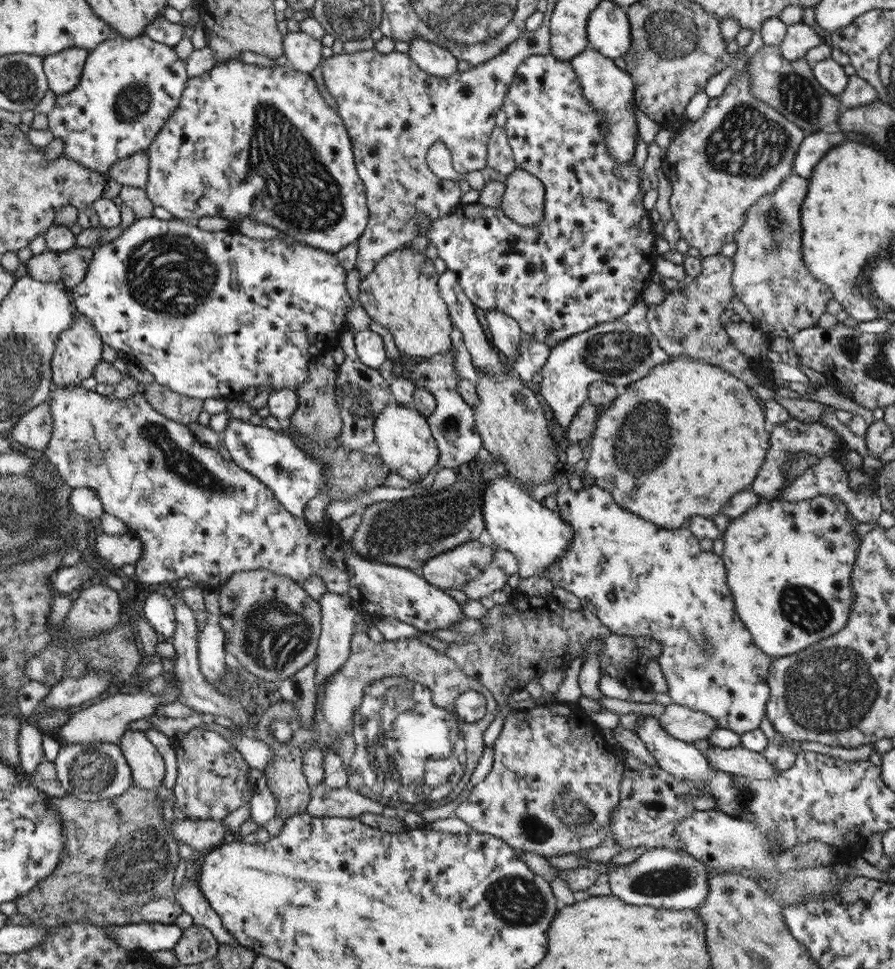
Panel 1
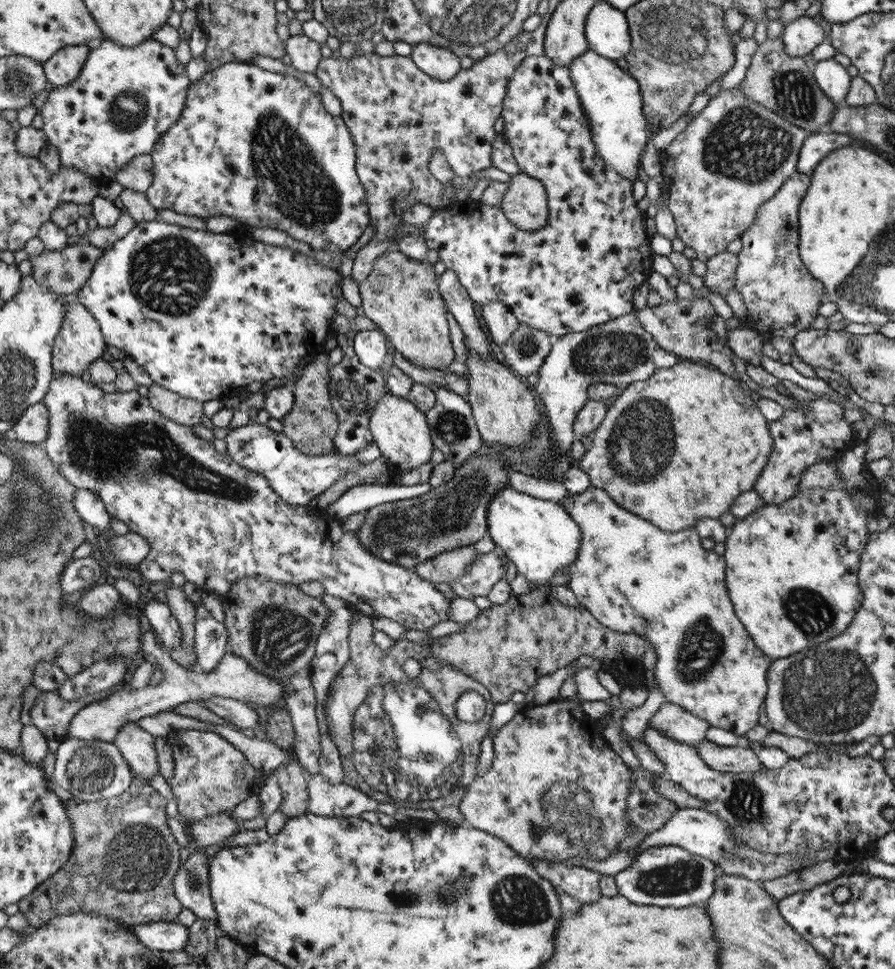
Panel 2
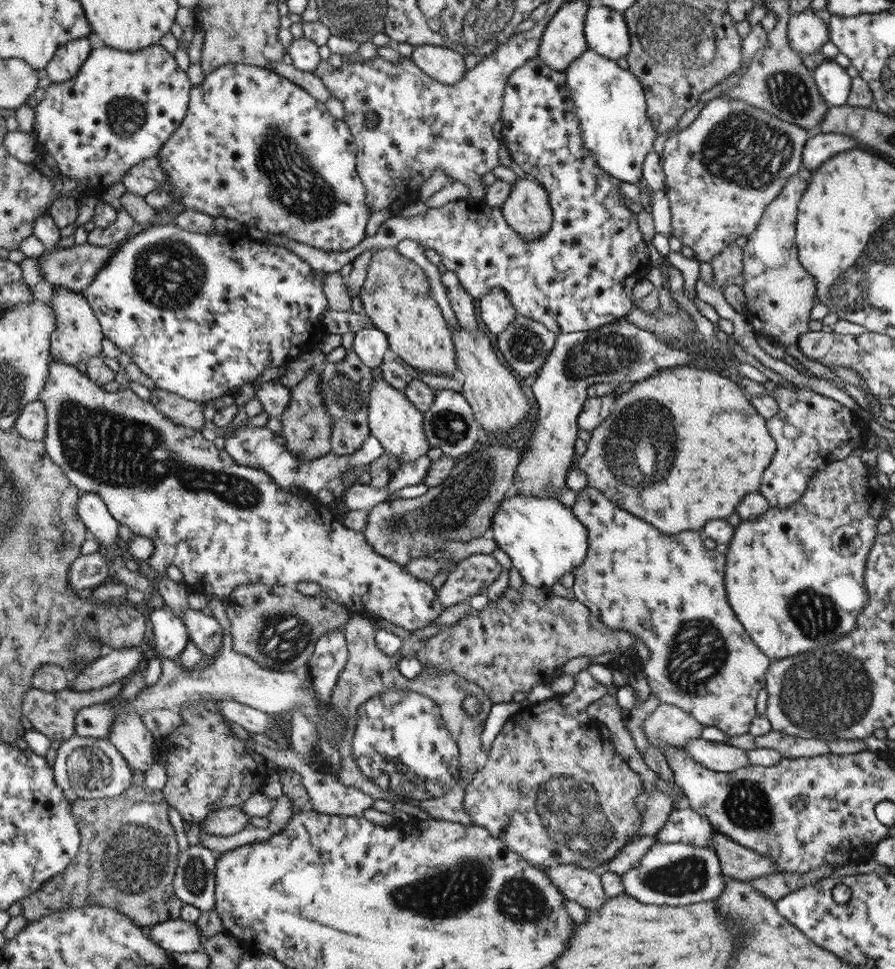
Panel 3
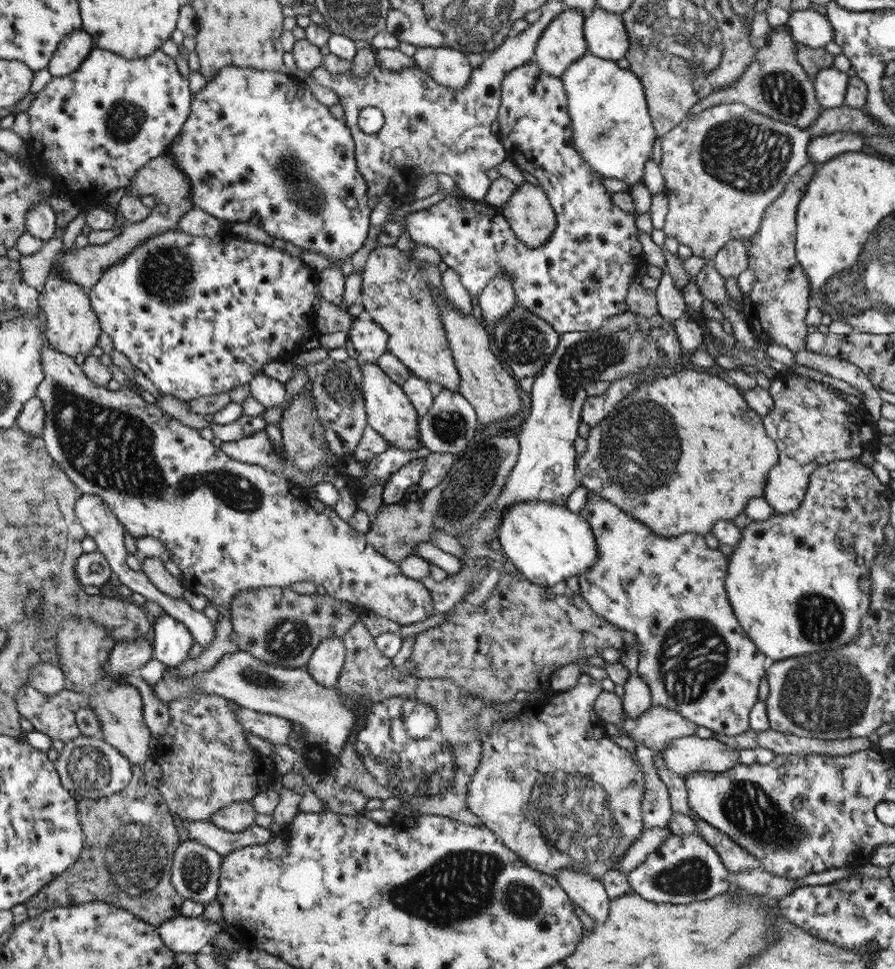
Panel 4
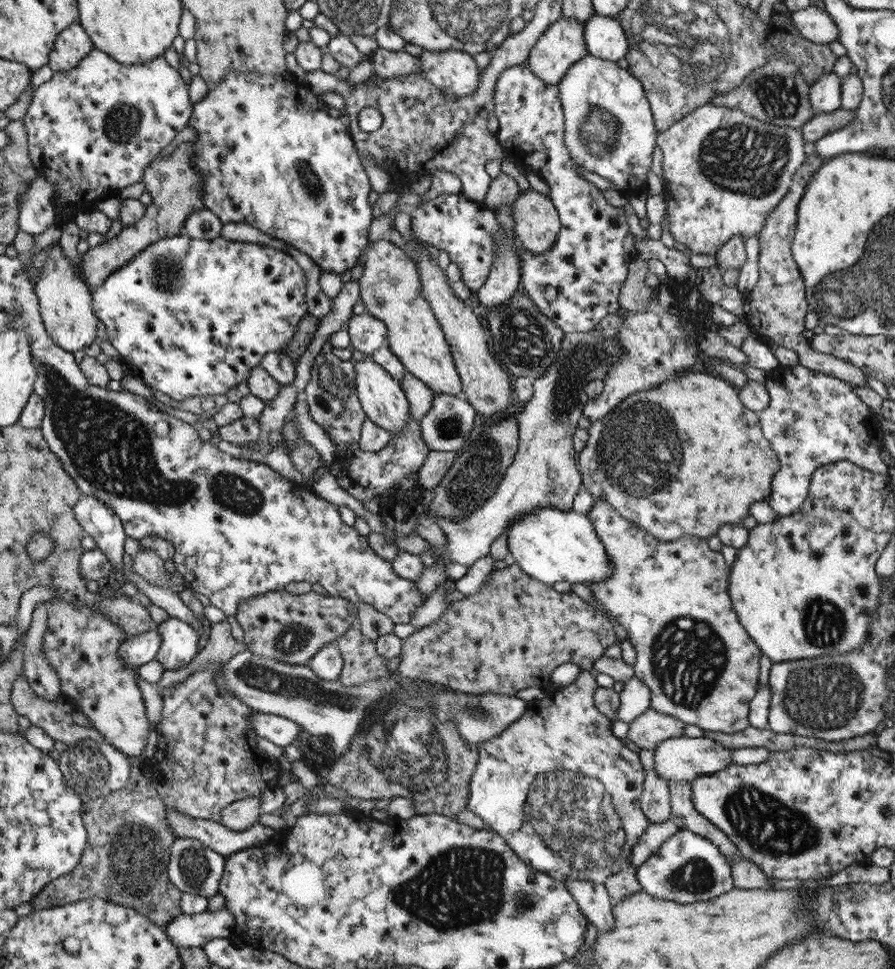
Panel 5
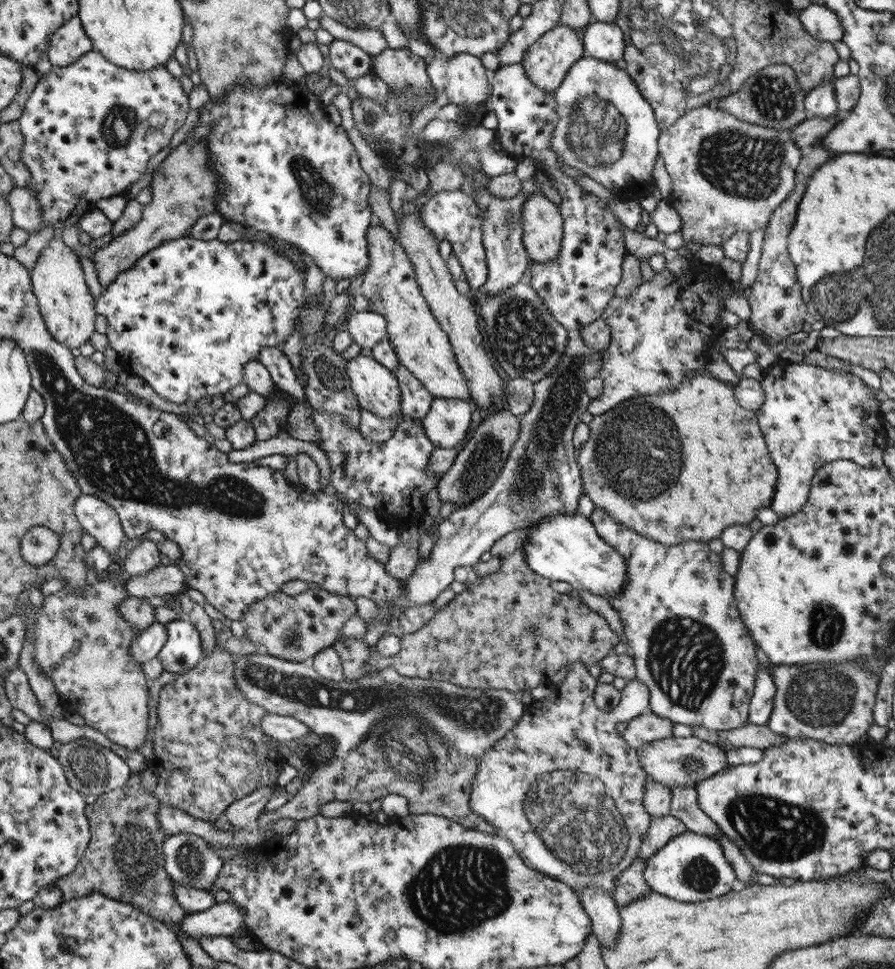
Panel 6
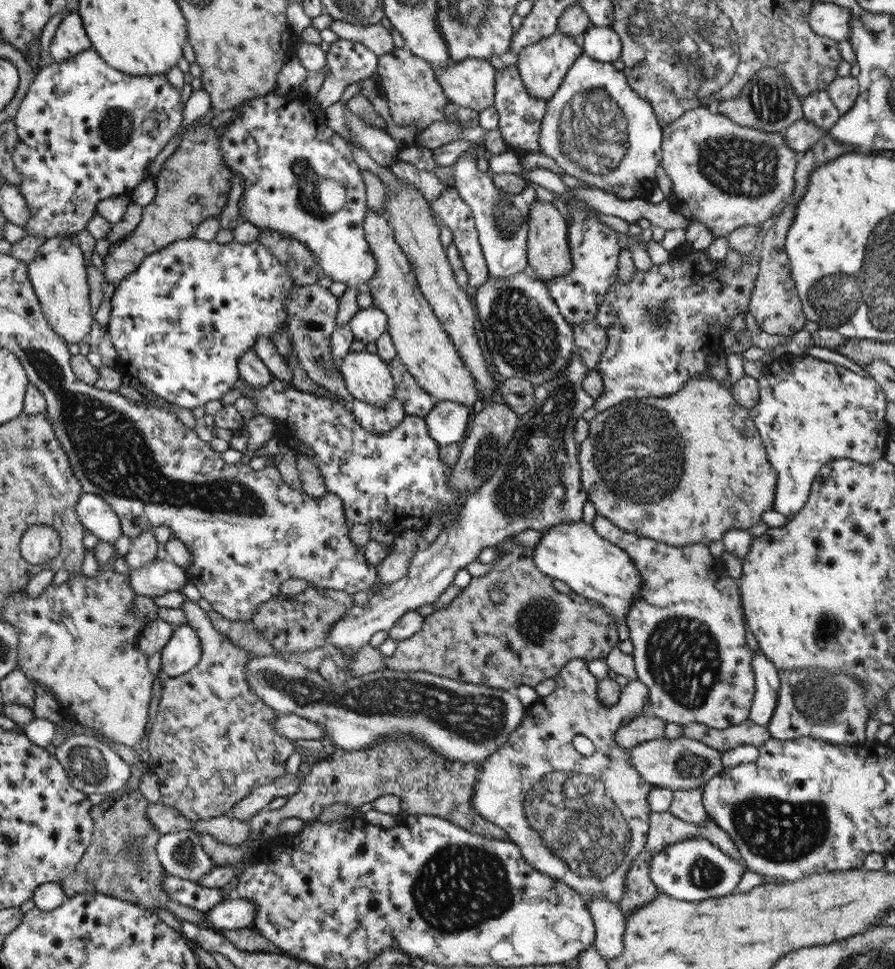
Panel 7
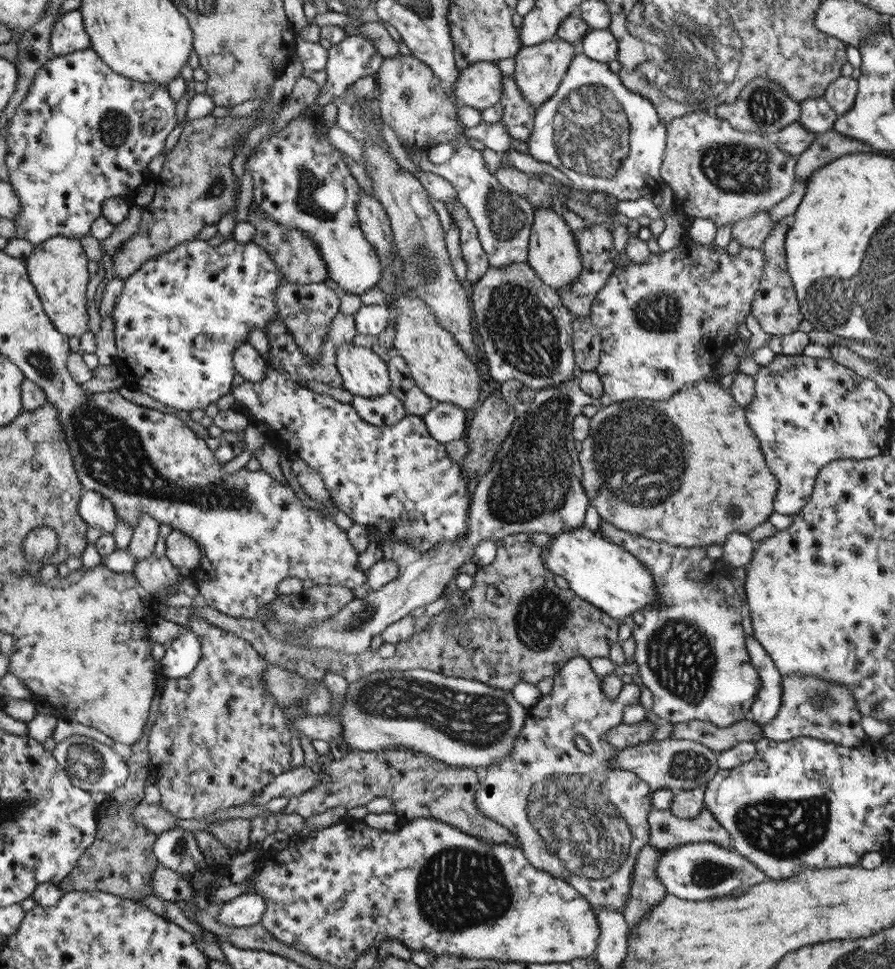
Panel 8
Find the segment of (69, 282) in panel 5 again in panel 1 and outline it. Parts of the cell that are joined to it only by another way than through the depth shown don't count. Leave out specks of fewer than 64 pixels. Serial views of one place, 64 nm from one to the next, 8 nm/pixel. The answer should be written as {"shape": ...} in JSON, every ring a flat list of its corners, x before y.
{"shape":[[75,311,72,326,62,333,57,342,57,351,54,352,52,361,53,385,80,385,84,379,93,376,97,365,104,360,102,356,102,338,98,337,93,321,85,313]]}

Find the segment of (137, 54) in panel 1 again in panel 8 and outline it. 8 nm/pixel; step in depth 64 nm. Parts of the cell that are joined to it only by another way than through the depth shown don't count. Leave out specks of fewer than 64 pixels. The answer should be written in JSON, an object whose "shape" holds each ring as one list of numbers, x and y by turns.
{"shape":[[86,48,81,51,74,51,70,54,60,56,51,55,46,64,36,73,32,84,29,86,28,94,15,110,15,115,11,119,8,128,8,153,6,154,6,164,10,172,10,184,14,187,14,192,21,202,21,211,14,220,17,238,25,238,32,244,44,243,45,240,53,239,55,236,67,236,80,239,90,234,91,228,103,214,103,204,114,197,122,197,126,192,136,190,142,180,144,180,144,170,148,170,148,162,162,152,166,146,166,140,175,130,176,124,176,102,169,93,169,89,160,85,130,80,121,73,114,72,109,65,98,56,94,48]]}

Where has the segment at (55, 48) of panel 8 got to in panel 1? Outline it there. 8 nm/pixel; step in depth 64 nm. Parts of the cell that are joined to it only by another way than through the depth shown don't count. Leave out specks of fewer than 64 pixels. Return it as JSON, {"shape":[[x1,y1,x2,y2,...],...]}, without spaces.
{"shape":[[66,48,45,58,46,76,50,90,56,95,73,91,81,80,89,49]]}

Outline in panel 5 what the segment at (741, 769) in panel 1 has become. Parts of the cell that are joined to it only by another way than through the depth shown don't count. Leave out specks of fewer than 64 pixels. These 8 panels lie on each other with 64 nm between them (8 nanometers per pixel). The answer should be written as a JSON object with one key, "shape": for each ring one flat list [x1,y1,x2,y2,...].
{"shape":[[708,737,669,738,662,741,653,751,655,752,656,772,668,782,690,782,704,775,714,775,733,763,732,751]]}

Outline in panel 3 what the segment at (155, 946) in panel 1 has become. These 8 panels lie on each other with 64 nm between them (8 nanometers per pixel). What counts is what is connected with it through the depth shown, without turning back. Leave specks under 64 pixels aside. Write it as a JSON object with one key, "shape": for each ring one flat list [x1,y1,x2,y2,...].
{"shape":[[181,918,150,926,149,936,169,952,191,953,203,948,198,927]]}

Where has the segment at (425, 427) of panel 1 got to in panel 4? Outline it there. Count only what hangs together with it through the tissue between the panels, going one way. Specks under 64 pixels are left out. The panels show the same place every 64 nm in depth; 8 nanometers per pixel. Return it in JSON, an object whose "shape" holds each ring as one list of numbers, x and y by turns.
{"shape":[[362,363,362,390,365,396,365,412,368,426,387,440,389,446,402,450,415,450,421,442,419,438,419,416,406,397,403,388,390,378,377,365]]}

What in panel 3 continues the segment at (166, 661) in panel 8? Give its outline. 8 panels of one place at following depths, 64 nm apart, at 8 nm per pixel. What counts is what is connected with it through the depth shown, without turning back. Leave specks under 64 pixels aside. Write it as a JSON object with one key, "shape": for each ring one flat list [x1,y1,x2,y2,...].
{"shape":[[169,607,152,609,150,612,152,632,156,641,156,656,176,660,190,637,186,626]]}

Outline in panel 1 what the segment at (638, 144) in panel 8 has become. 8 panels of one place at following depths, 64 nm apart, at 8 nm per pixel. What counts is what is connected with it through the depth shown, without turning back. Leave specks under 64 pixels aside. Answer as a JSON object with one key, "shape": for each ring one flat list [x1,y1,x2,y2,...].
{"shape":[[590,47,584,49,570,61,582,87,583,95,603,116,606,137,602,137,602,140,609,152,609,157,616,159,620,164,629,163,634,156,636,140,640,139,635,113,638,108,630,105,632,99,635,101,634,80,625,70,617,67,613,59,602,56]]}

